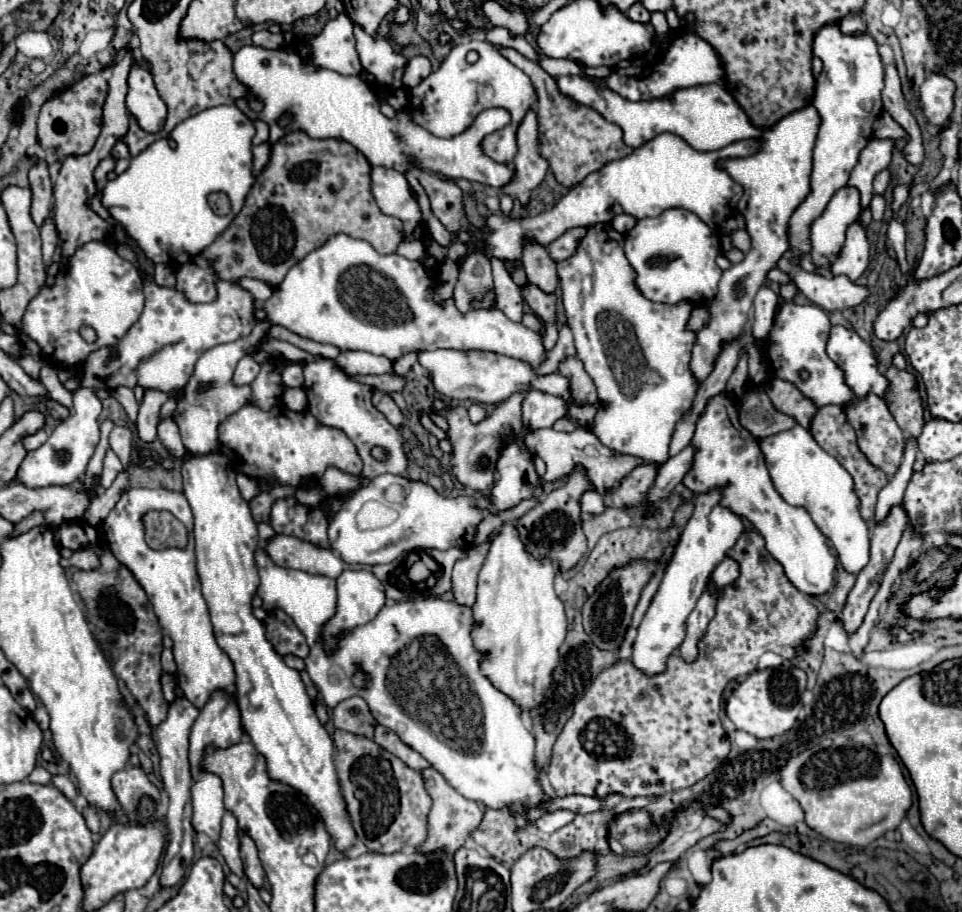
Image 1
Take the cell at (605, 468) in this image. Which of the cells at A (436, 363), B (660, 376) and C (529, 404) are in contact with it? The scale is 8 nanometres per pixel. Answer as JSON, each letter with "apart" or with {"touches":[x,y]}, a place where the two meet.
{"A":{"touches":[584,427]},"B":{"touches":[620,453]},"C":{"touches":[539,429]}}

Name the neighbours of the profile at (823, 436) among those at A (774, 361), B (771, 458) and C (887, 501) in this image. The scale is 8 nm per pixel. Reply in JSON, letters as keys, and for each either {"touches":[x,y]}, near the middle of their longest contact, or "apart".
{"A":{"touches":[831,404]},"B":{"touches":[844,469]},"C":{"touches":[877,499]}}

